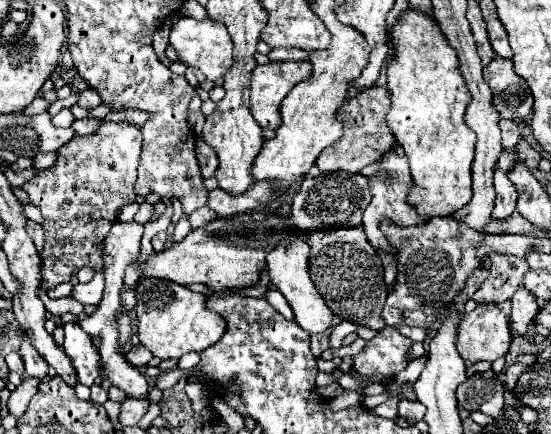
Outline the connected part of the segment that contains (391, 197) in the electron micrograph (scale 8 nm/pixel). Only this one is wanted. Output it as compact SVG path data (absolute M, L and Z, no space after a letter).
M389 150L383 160L381 160L381 174L383 176L371 176L369 178L369 188L371 188L371 204L367 206L367 210L363 212L363 230L367 234L367 240L373 248L383 250L385 254L397 256L395 248L391 248L391 242L387 240L387 236L381 234L381 218L389 218L395 226L399 228L407 228L407 226L423 226L429 222L429 218L419 216L411 204L407 204L407 192L411 188L411 174L407 168L407 158L399 158L395 154L395 150Z

